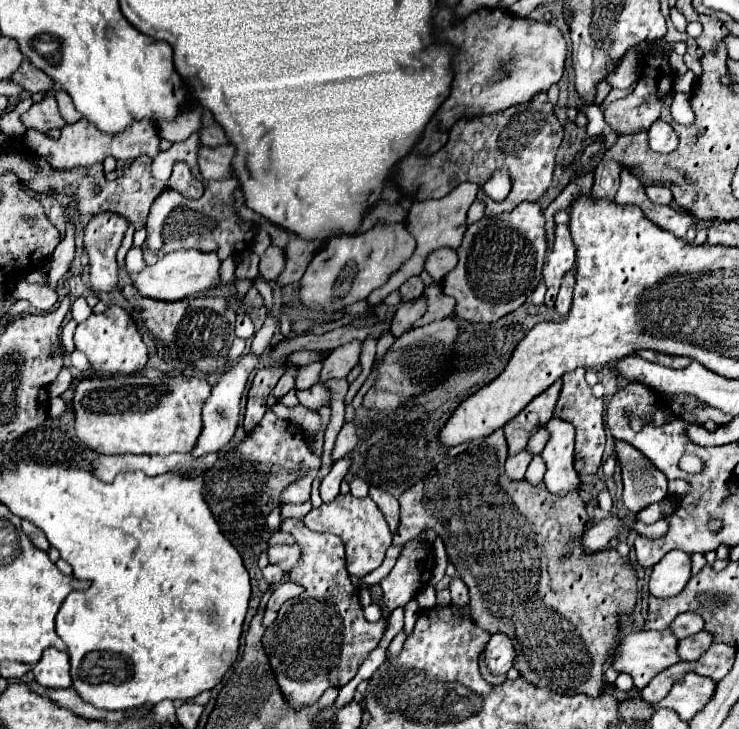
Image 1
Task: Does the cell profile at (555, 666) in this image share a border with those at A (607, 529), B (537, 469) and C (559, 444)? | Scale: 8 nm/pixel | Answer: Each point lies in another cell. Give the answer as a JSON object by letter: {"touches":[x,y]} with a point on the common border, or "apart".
{"A":{"touches":[588,550]},"B":{"touches":[532,484]},"C":{"touches":[557,493]}}

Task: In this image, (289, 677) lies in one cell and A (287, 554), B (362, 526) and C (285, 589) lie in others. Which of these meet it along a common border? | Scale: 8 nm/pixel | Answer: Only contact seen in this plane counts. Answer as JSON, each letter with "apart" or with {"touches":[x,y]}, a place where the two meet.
{"A":{"touches":[299,558]},"B":{"touches":[335,535]},"C":{"touches":[295,596]}}

